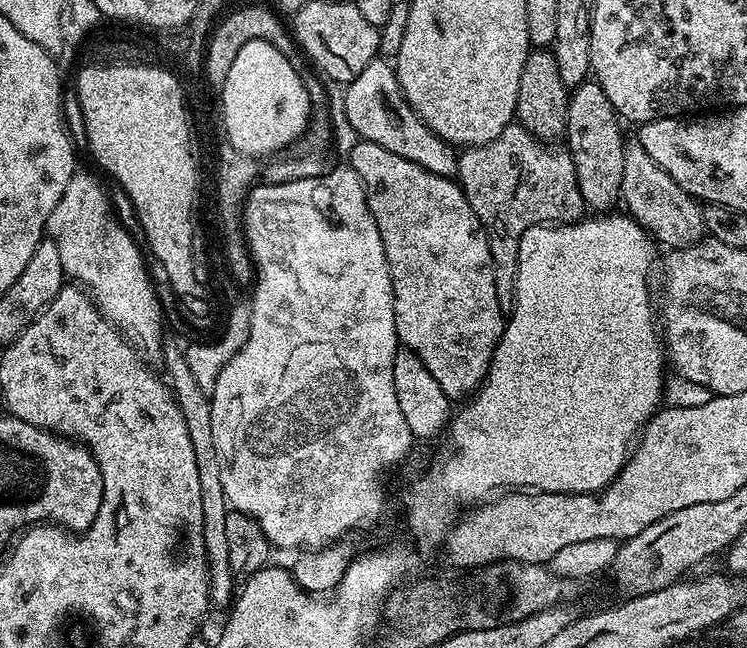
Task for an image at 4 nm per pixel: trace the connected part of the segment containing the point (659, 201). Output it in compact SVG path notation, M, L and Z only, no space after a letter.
M636 138L629 139L624 146L620 200L628 207L625 208L627 215L661 245L669 244L669 249L687 248L705 235L704 209L696 197L682 190L682 186L678 186L678 182L650 158Z

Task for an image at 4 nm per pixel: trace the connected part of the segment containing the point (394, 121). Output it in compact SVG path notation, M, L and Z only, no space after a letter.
M377 58L369 62L366 70L362 70L358 78L351 80L343 92L344 116L359 139L378 142L378 146L390 150L390 154L398 154L398 158L406 158L430 170L430 174L449 178L457 175L457 149L434 134L434 130L430 130L426 122L422 122L422 118L404 97L404 91L396 77L396 69L387 59Z

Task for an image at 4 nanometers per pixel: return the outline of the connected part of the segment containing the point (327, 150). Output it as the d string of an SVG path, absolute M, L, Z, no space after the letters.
M271 7L269 8L240 8L237 12L229 11L211 29L210 35L207 37L206 44L211 46L212 56L205 52L202 72L212 72L211 80L226 82L226 74L230 74L230 66L234 63L234 57L238 55L238 50L242 50L242 46L246 46L246 42L251 40L270 42L288 59L290 66L294 66L295 71L300 68L297 72L298 75L308 76L306 94L312 103L310 130L305 132L295 144L291 145L290 153L292 152L292 156L285 155L283 157L285 160L281 164L270 165L268 172L272 175L269 177L278 178L279 183L282 184L291 180L318 178L332 171L334 167L334 161L332 161L332 112L328 109L328 92L324 89L325 81L310 67L309 61L304 53L300 51L291 31L286 27L285 21L283 24L279 20L281 17Z

